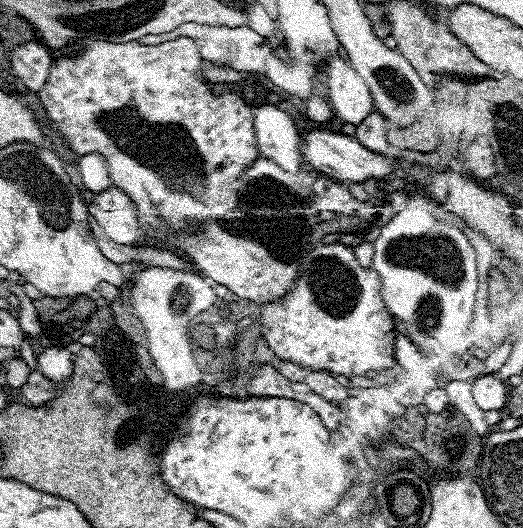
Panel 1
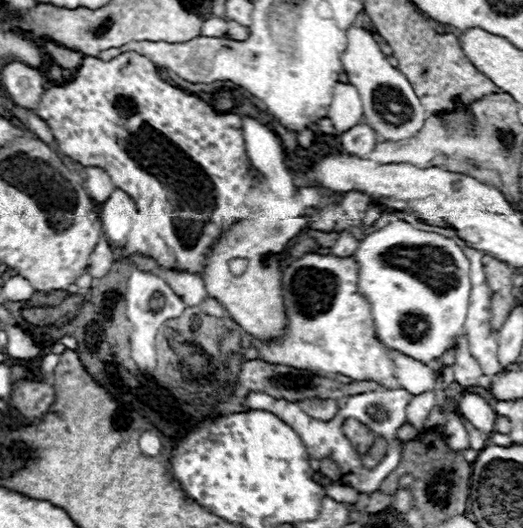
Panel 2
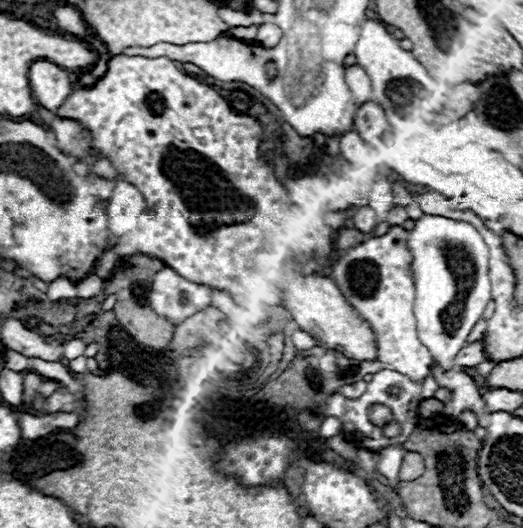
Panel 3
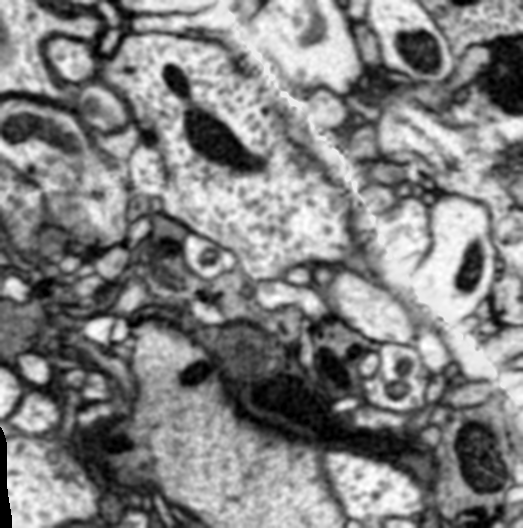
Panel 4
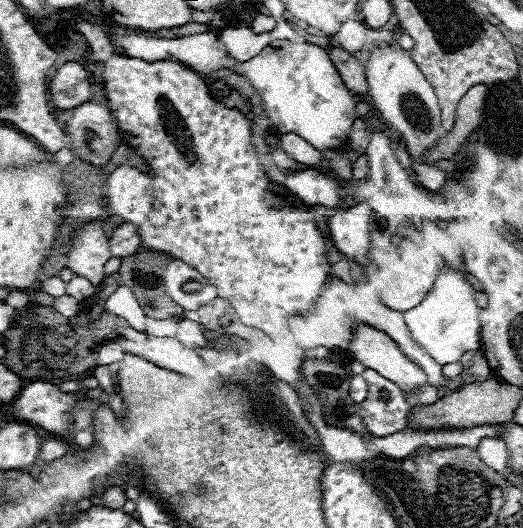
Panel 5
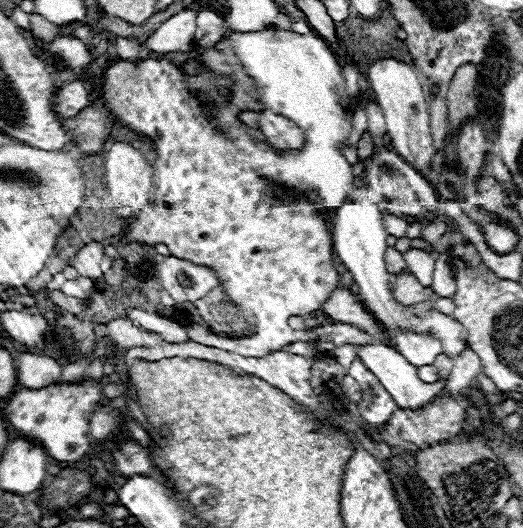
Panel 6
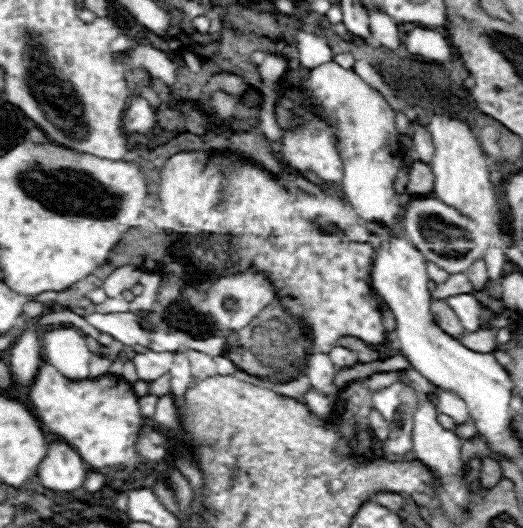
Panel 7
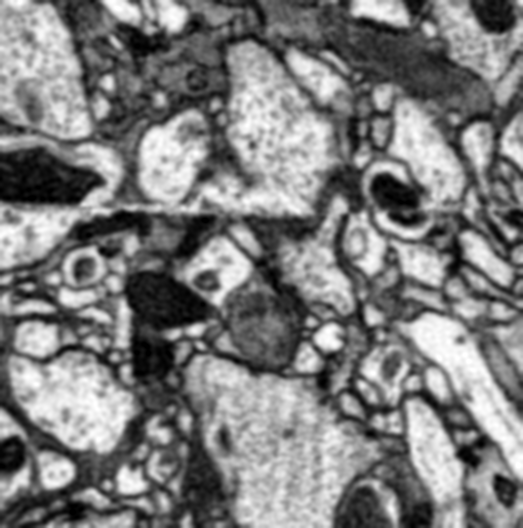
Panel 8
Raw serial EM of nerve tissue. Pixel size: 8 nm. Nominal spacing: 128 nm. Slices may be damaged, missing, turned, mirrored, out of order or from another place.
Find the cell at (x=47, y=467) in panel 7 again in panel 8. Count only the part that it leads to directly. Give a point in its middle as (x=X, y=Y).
(x=53, y=472)

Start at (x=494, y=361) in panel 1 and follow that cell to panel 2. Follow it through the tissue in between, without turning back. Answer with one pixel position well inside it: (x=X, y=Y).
(x=465, y=373)

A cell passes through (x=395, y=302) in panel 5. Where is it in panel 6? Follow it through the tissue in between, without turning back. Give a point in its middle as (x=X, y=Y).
(x=407, y=289)

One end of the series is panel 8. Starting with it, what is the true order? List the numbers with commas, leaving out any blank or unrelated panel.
8, 7, 6, 5, 4, 3, 2, 1

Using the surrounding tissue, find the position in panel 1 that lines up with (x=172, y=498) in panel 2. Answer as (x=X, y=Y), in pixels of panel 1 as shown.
(x=184, y=500)

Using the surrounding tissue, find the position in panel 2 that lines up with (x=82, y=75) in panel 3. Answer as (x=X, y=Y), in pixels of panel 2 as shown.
(x=59, y=80)

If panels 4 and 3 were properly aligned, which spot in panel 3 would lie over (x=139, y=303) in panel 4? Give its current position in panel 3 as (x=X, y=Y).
(x=113, y=329)

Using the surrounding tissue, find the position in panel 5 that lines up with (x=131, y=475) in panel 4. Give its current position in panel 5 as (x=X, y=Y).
(x=103, y=484)

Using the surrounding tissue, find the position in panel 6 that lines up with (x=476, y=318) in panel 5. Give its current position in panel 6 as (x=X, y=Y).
(x=456, y=315)

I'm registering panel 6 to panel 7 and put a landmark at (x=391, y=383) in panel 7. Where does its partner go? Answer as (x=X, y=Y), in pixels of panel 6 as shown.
(x=358, y=348)

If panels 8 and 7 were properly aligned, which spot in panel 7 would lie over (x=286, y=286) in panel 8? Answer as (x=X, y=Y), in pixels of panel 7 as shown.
(x=312, y=307)

